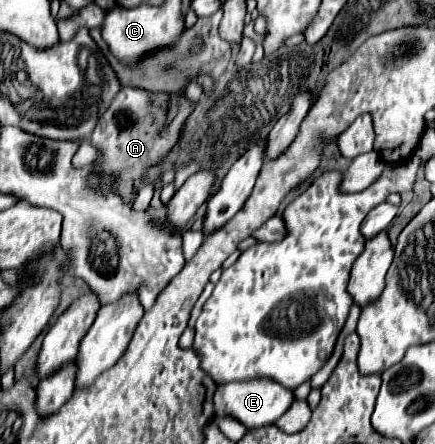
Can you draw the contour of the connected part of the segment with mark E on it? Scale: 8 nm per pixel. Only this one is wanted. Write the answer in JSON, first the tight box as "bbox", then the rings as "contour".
{"bbox":[213,380,295,428],"contour":[[[245,380],[245,382],[221,384],[213,400],[215,400],[215,416],[229,414],[247,428],[259,428],[279,420],[291,408],[291,404],[295,402],[295,396],[293,396],[293,390],[281,388],[281,384],[277,384],[275,380]]]}

